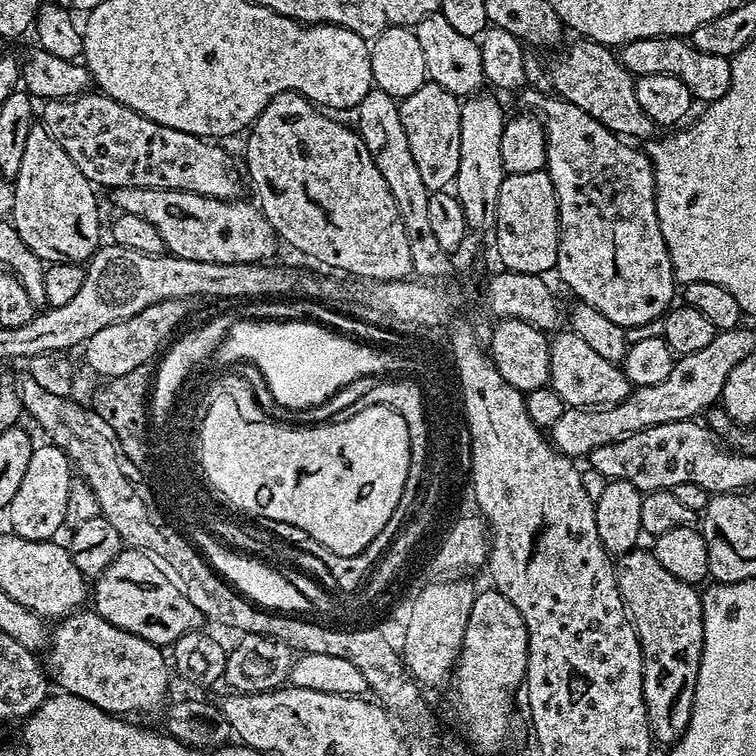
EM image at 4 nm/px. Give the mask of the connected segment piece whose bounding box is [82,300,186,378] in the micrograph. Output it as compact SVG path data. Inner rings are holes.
M183 300L154 302L154 306L146 306L142 314L134 314L134 318L126 318L122 322L114 322L114 326L98 330L94 338L90 338L82 345L85 362L98 375L104 376L102 378L111 378L127 374L138 366L155 361L161 349L173 339L172 331L183 322L184 307L186 304Z

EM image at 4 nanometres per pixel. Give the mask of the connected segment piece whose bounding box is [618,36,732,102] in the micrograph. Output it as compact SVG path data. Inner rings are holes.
M655 36L654 38L638 38L629 44L621 44L618 55L622 66L632 73L633 77L650 74L666 74L678 78L690 90L693 101L711 102L722 98L726 90L730 90L729 57L718 54L702 54L693 46L691 39L682 36Z

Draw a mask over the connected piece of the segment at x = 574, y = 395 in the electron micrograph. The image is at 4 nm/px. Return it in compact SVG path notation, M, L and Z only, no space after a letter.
M560 330L551 337L550 374L548 384L569 408L595 408L622 402L632 393L634 385L617 365L606 362L583 338L570 330Z

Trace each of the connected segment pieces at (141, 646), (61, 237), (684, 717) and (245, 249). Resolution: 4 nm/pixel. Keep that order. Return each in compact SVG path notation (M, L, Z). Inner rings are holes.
M77 610L72 613L71 616L65 616L51 629L50 632L50 647L48 652L48 664L46 660L46 675L53 685L57 684L57 689L60 692L68 692L72 696L75 696L77 700L85 700L90 702L94 708L101 708L104 712L110 712L113 714L132 714L128 712L152 712L160 703L165 703L164 695L168 692L168 672L170 676L170 664L157 645L146 642L146 638L138 638L138 634L130 634L126 630L122 630L118 626L114 626L110 622L106 622L106 618L102 618L94 610Z
M33 123L12 185L15 198L10 222L32 253L48 264L82 264L91 259L101 243L95 185L75 166L66 150L46 134L43 123Z
M631 548L614 564L616 581L628 617L636 627L644 659L644 701L652 738L657 745L671 746L682 738L694 706L698 666L704 645L704 611L700 592L674 578L658 562L655 551Z
M113 188L110 196L117 209L126 214L138 214L146 218L162 234L165 249L178 258L190 258L194 262L218 262L219 264L258 264L273 259L278 245L274 226L261 214L255 203L247 204L244 198L219 200L193 192L180 193L176 188Z

